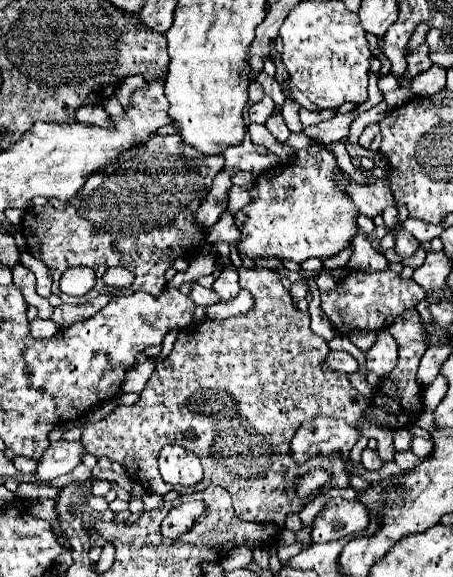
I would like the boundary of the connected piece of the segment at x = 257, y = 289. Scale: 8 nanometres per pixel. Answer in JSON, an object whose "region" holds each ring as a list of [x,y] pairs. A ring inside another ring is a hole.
{"region":[[[241,266],[239,268],[239,283],[240,287],[249,290],[255,298],[255,304],[253,308],[243,314],[243,316],[233,316],[233,318],[227,318],[227,320],[209,320],[209,318],[203,318],[201,322],[195,322],[189,330],[179,330],[179,336],[177,336],[177,342],[173,346],[173,352],[169,354],[169,358],[165,362],[159,362],[151,374],[151,378],[147,380],[147,386],[145,390],[141,392],[141,398],[139,402],[131,404],[131,406],[117,406],[107,418],[103,418],[101,422],[95,422],[95,424],[81,424],[79,420],[75,420],[75,426],[81,428],[81,444],[85,446],[87,452],[91,452],[93,456],[107,456],[111,462],[119,462],[121,466],[125,466],[127,474],[131,478],[135,478],[137,482],[141,482],[145,486],[145,472],[151,472],[151,470],[157,470],[157,454],[161,450],[161,446],[165,444],[179,444],[179,446],[185,446],[185,450],[191,450],[193,454],[197,454],[201,458],[201,464],[203,464],[203,470],[205,470],[205,478],[203,478],[203,486],[209,486],[209,484],[215,484],[215,486],[223,486],[231,498],[233,498],[233,504],[235,504],[235,514],[241,518],[241,520],[247,520],[247,522],[275,522],[279,526],[285,526],[285,518],[289,514],[299,514],[307,500],[301,500],[295,492],[295,480],[301,478],[303,474],[309,474],[311,470],[317,470],[317,466],[323,466],[323,470],[327,470],[331,476],[333,476],[333,482],[331,486],[333,488],[349,488],[349,474],[343,470],[343,460],[339,454],[331,456],[331,458],[313,458],[305,464],[297,464],[291,454],[289,454],[289,442],[295,434],[295,430],[305,422],[305,420],[313,420],[315,416],[331,416],[331,418],[343,418],[347,420],[351,426],[357,426],[361,430],[363,436],[369,436],[369,438],[375,438],[377,440],[377,454],[381,460],[389,462],[393,460],[395,456],[395,446],[393,446],[393,436],[391,436],[391,430],[383,430],[379,428],[375,422],[367,420],[363,414],[365,414],[365,408],[369,406],[367,398],[363,398],[347,380],[345,374],[339,374],[339,372],[325,372],[321,368],[321,362],[325,358],[325,340],[315,336],[309,328],[309,314],[297,310],[293,306],[293,300],[291,300],[291,294],[285,290],[281,278],[277,272],[273,270],[267,270],[267,268],[245,268]]]}

